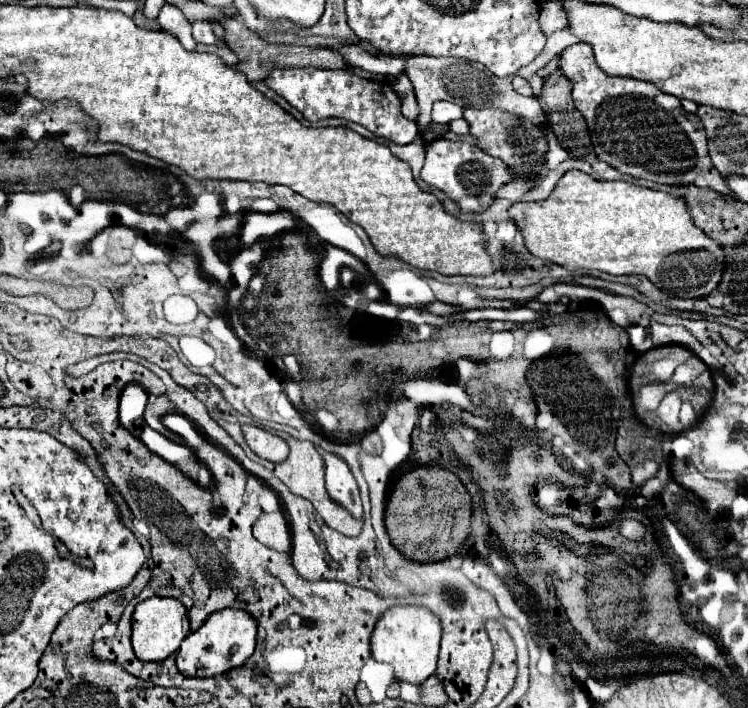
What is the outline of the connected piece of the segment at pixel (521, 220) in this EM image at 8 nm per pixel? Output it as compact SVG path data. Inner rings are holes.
M569 170L547 200L519 202L509 208L509 216L523 234L525 246L533 256L567 270L587 268L613 276L641 274L675 298L705 298L713 288L717 288L725 272L725 252L721 244L705 236L705 232L693 224L683 198L629 182L601 182L581 170Z

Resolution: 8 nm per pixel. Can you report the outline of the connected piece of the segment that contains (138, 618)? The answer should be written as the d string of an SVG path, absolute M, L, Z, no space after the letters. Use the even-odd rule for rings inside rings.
M147 598L143 602L137 604L133 618L133 650L135 656L143 662L161 662L165 658L169 658L171 654L177 652L181 640L189 634L189 618L187 618L187 610L181 602L177 602L175 598Z

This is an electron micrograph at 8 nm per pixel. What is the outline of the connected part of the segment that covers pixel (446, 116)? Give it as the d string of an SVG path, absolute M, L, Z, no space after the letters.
M437 102L433 106L431 116L433 116L433 122L437 122L437 124L449 124L463 116L463 108L457 104L451 104L451 102Z

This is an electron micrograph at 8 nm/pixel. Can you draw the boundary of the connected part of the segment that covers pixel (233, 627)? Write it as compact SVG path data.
M227 608L221 612L213 612L205 624L197 630L191 632L175 658L177 670L183 676L197 676L197 678L209 678L209 676L219 676L225 674L241 664L245 664L245 660L253 654L255 650L255 634L257 634L257 622L253 622L253 618L245 612L245 610L237 610L237 608Z

